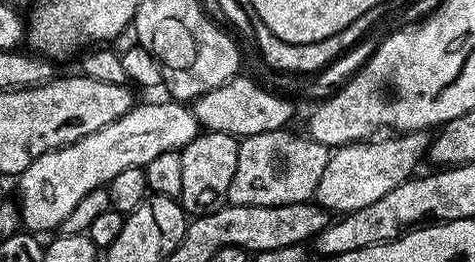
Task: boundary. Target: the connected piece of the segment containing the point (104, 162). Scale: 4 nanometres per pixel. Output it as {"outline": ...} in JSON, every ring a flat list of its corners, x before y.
{"outline":[[175,99,163,100,153,105,133,104,129,113,122,115,122,119,114,119,114,123,106,123,102,131,94,131,94,135,86,135,34,159,34,163,30,163,18,177,18,208,23,228,36,235,44,235,47,229,59,230,66,215,70,215,90,191,103,189,114,175,127,169,143,169,157,155,184,149,186,143,194,140,201,127,191,108]]}

